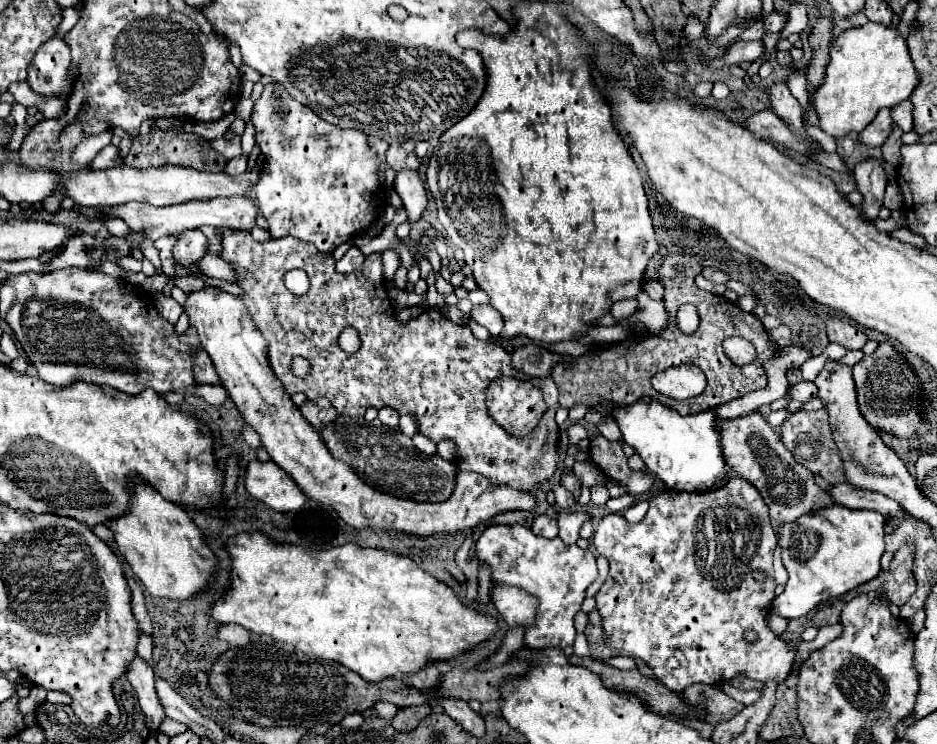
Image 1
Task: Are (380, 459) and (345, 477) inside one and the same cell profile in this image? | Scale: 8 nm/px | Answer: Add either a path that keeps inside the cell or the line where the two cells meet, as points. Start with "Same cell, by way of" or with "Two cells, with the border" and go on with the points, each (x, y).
Two cells, with the border (325, 444), (331, 456), (348, 464), (348, 467), (353, 468), (353, 472), (365, 484), (369, 484), (371, 488), (375, 488), (379, 492), (396, 496)

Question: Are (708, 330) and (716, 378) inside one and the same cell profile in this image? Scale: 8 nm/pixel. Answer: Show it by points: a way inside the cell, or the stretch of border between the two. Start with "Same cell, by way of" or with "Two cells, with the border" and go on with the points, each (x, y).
Same cell, by way of (715, 365)

